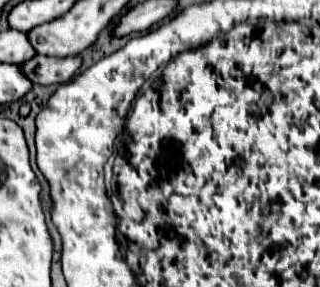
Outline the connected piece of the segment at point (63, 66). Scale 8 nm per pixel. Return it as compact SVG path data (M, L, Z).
M36 56L32 60L28 60L22 66L22 72L32 78L34 84L62 84L66 80L70 80L76 70L82 66L82 58L80 56L72 56L72 58L44 58L44 56Z

